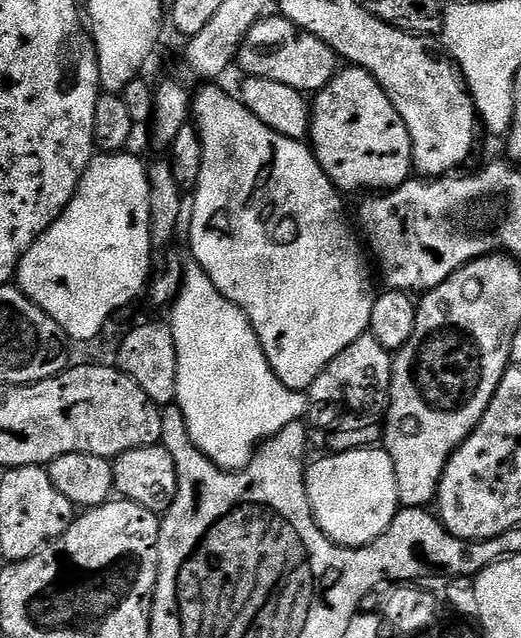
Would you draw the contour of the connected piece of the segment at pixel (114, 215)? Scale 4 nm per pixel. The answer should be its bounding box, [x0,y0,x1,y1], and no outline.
[16,153,152,341]

